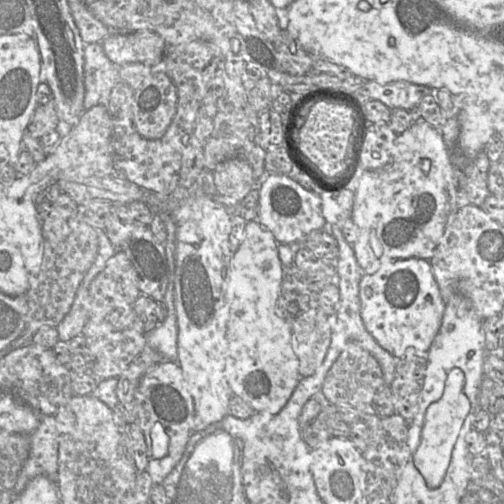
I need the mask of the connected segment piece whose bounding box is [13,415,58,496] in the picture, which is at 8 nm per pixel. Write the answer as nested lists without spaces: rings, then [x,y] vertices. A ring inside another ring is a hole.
[[[43,416],[36,430],[30,434],[30,452],[22,466],[13,488],[19,496],[28,482],[43,475],[57,483],[58,432],[55,416]]]

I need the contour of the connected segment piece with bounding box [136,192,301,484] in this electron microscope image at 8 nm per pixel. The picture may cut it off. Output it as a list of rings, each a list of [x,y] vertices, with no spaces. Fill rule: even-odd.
[[[192,192],[183,201],[179,201],[174,209],[176,229],[176,266],[175,266],[175,310],[177,317],[178,339],[177,358],[164,360],[149,369],[141,379],[136,391],[136,419],[143,431],[146,445],[148,465],[147,471],[154,484],[161,484],[164,478],[174,469],[181,460],[188,440],[194,432],[204,431],[214,423],[221,421],[229,414],[228,406],[233,395],[237,395],[247,402],[255,412],[279,413],[286,405],[296,388],[301,376],[298,371],[299,361],[292,348],[291,327],[275,312],[276,302],[280,295],[281,284],[285,279],[285,267],[278,254],[278,243],[272,233],[264,228],[257,220],[248,221],[244,231],[244,238],[236,252],[232,252],[230,245],[231,215],[227,208],[203,192]]]

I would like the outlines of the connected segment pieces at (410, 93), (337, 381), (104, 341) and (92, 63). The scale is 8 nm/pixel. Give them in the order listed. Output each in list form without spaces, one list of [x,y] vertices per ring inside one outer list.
[[[367,80],[364,87],[371,99],[385,104],[390,110],[411,110],[417,107],[426,95],[430,95],[432,88],[417,85],[408,81],[394,81],[380,84],[376,81]]]
[[[349,343],[329,369],[320,393],[333,405],[371,405],[374,395],[384,385],[383,372],[375,357],[359,345]]]
[[[88,319],[82,330],[87,346],[95,356],[92,375],[99,381],[118,378],[147,345],[147,335],[136,329],[116,329],[109,322],[94,323]]]
[[[90,43],[84,47],[84,109],[88,110],[96,105],[104,105],[107,107],[112,89],[120,81],[119,66],[114,64],[106,56],[102,43]]]

